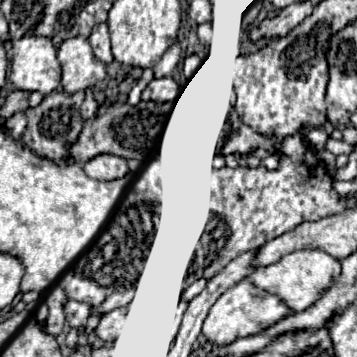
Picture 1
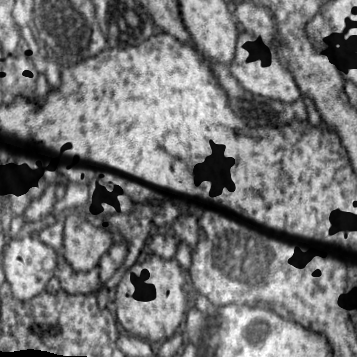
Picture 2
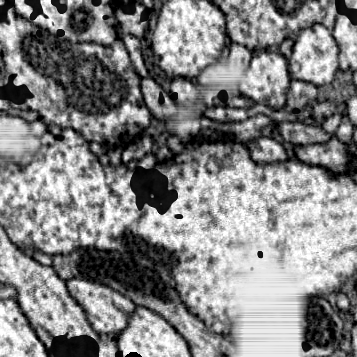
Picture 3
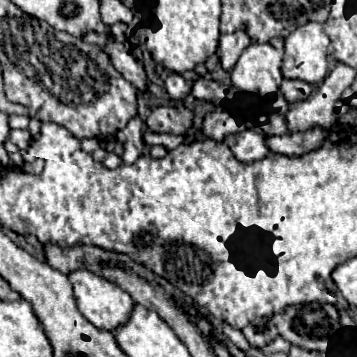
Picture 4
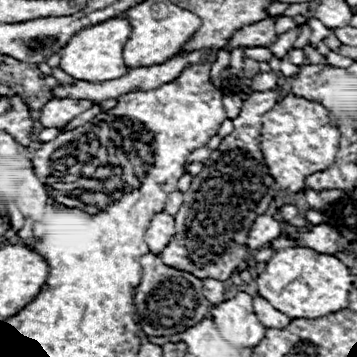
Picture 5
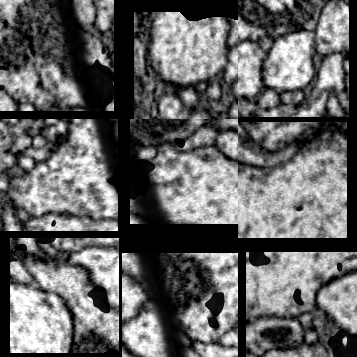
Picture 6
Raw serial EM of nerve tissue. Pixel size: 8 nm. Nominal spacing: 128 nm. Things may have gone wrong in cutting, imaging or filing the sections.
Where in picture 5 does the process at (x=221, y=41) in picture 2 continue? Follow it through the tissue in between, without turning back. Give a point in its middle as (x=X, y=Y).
(x=94, y=54)

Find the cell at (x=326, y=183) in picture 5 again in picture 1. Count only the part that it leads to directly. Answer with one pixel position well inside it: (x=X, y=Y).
(x=347, y=66)

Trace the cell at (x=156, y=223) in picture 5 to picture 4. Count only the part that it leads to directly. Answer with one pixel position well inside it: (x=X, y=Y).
(x=248, y=147)

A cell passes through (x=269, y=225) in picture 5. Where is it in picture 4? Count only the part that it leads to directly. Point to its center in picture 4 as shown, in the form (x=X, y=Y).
(x=178, y=89)

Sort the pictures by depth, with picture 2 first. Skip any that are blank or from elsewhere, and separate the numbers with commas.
2, 3, 4, 6, 1, 5

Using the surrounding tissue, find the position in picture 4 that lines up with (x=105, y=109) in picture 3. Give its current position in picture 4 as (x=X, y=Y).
(x=96, y=105)

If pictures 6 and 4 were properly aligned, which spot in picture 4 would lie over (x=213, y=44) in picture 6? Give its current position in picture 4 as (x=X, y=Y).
(x=211, y=23)

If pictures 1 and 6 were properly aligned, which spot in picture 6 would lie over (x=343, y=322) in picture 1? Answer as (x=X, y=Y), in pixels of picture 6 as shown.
(x=66, y=312)

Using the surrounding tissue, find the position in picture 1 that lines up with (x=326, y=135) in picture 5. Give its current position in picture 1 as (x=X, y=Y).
(x=293, y=67)

